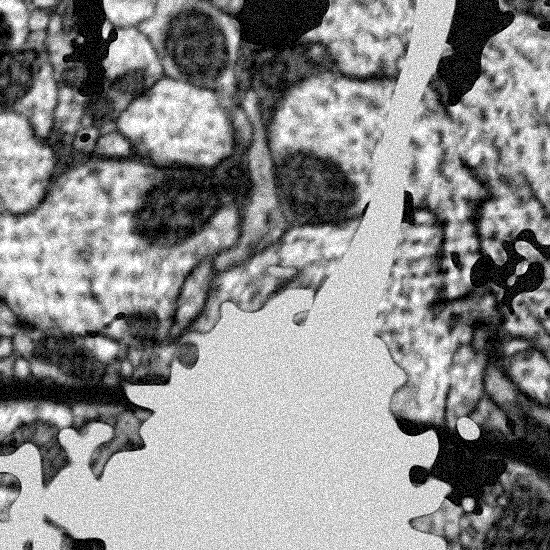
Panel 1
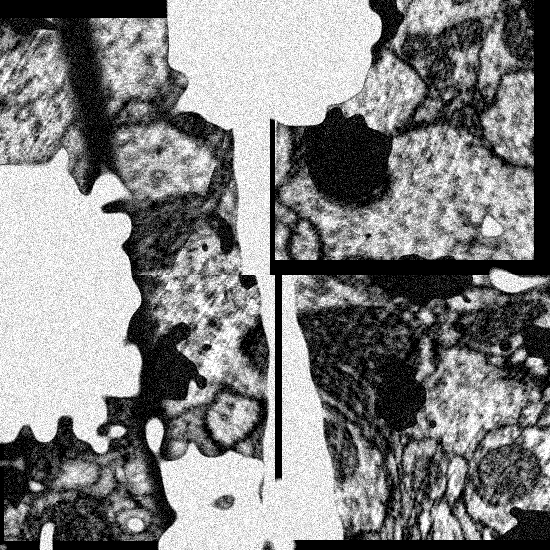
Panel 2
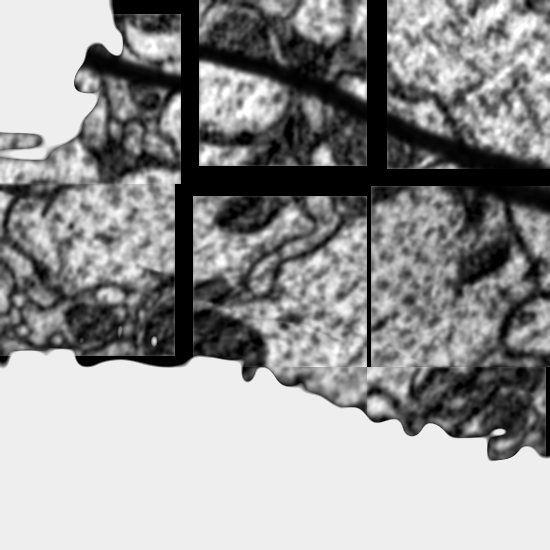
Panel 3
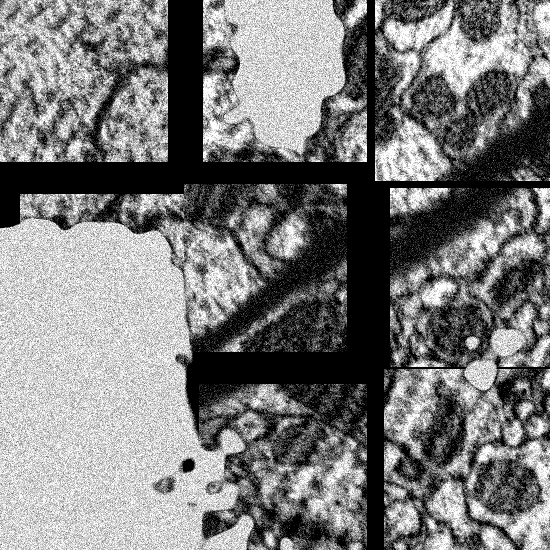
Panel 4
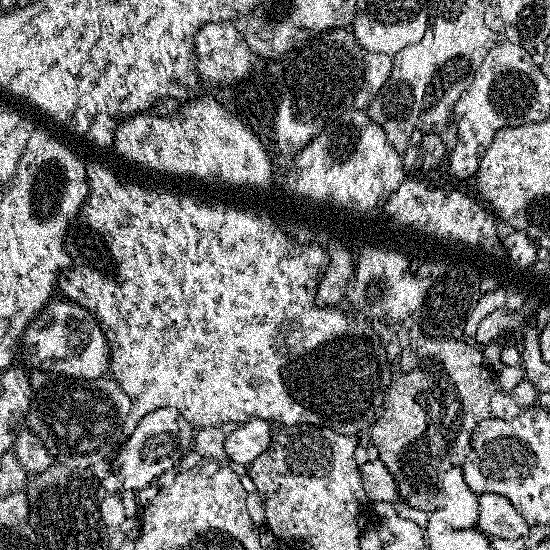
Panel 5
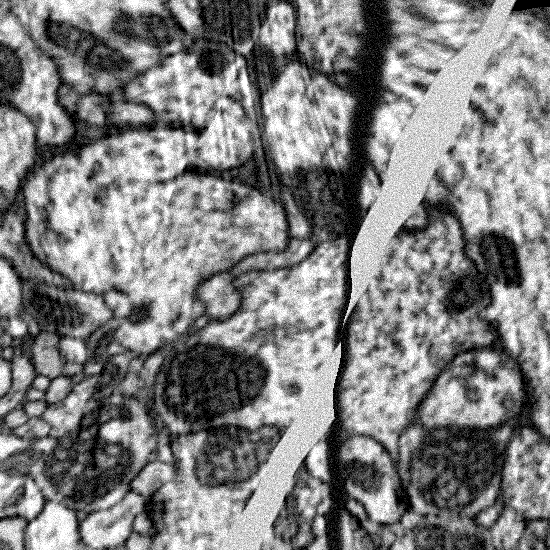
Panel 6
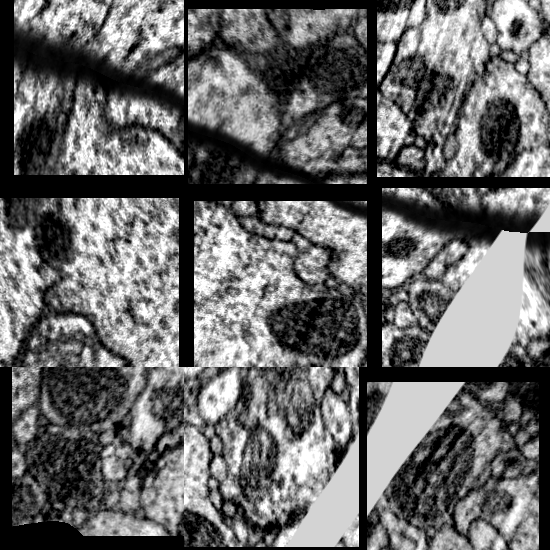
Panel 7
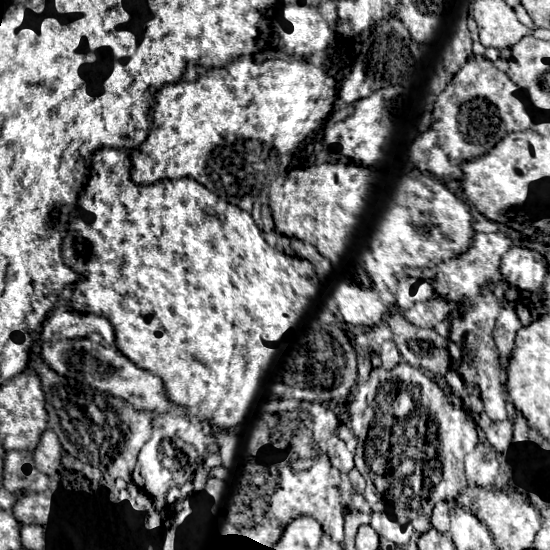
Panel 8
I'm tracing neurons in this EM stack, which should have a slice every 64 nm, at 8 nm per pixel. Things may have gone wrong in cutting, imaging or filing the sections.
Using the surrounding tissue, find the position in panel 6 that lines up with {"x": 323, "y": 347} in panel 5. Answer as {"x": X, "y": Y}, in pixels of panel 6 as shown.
{"x": 217, "y": 353}

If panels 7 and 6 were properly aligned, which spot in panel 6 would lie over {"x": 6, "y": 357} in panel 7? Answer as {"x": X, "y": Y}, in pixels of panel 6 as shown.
{"x": 540, "y": 398}

